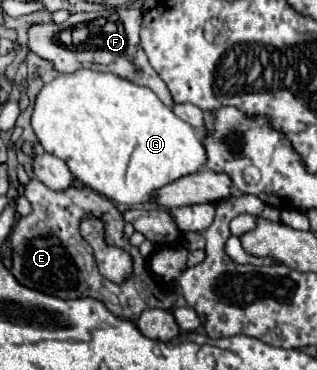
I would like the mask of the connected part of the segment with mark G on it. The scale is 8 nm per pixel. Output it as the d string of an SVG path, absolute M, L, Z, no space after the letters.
M92 70L60 74L40 90L32 114L32 128L42 148L64 160L84 186L90 186L94 192L124 206L152 202L158 188L194 174L206 164L204 144L188 122L180 120L170 108L166 108L150 88L136 86L114 74Z

